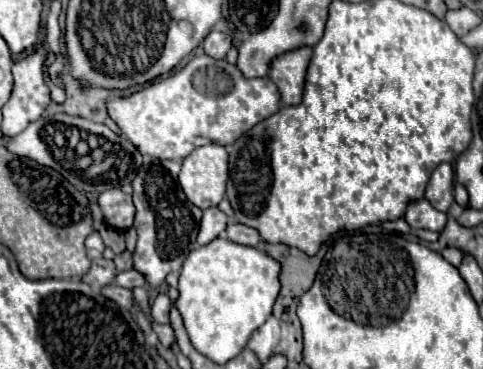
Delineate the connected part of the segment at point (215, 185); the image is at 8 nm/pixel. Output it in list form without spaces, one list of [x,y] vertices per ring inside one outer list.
[[[208,144],[196,148],[184,162],[178,182],[186,198],[200,210],[218,206],[228,180],[228,152],[224,146]]]

